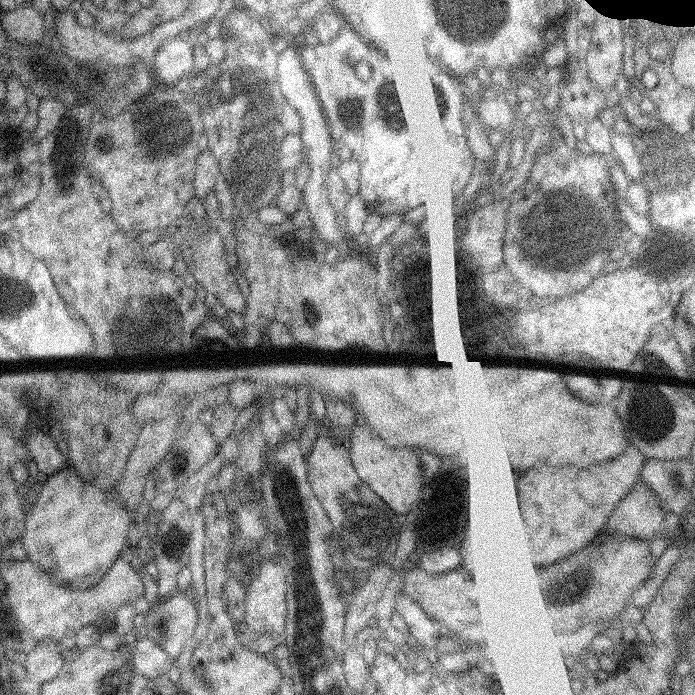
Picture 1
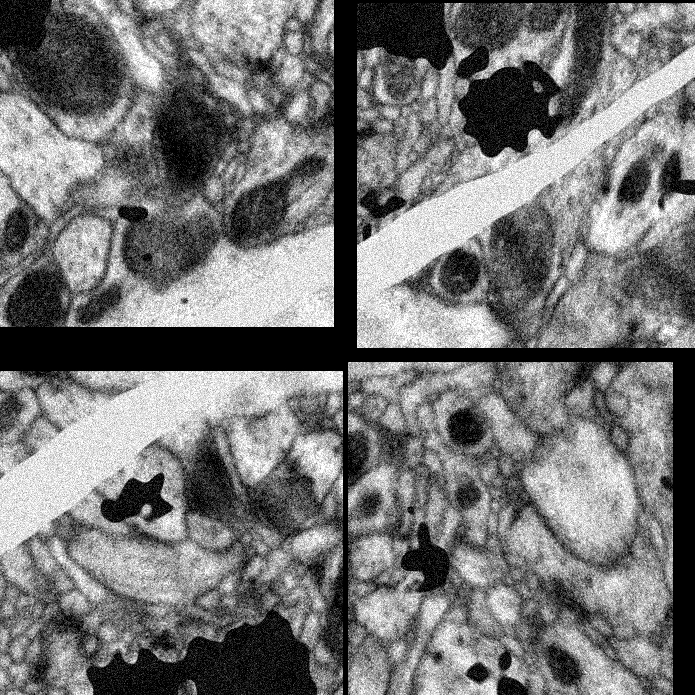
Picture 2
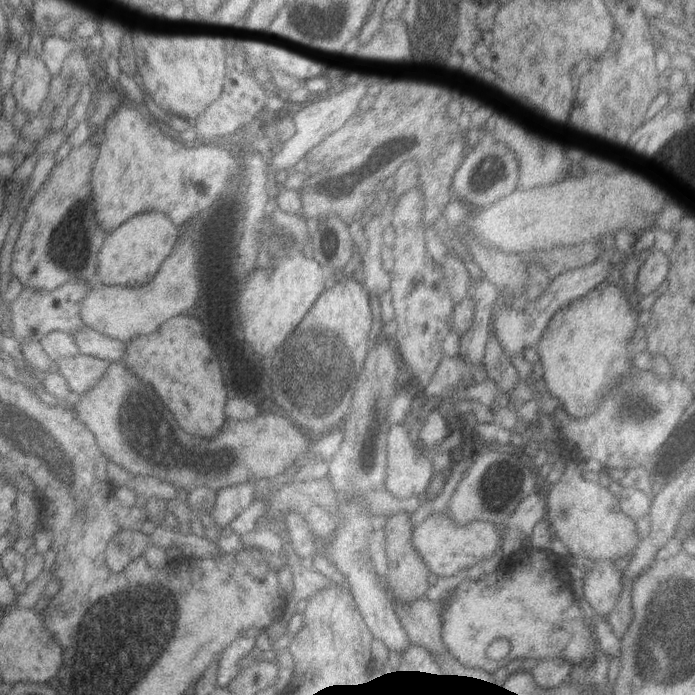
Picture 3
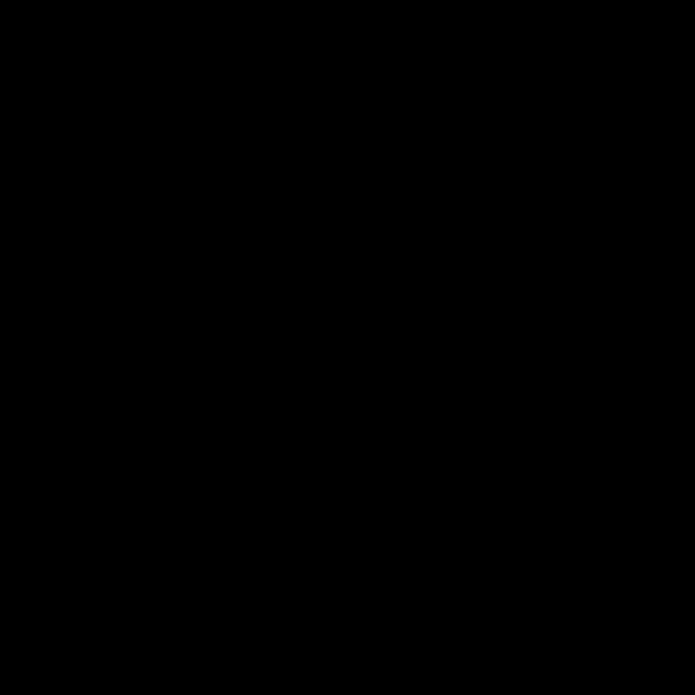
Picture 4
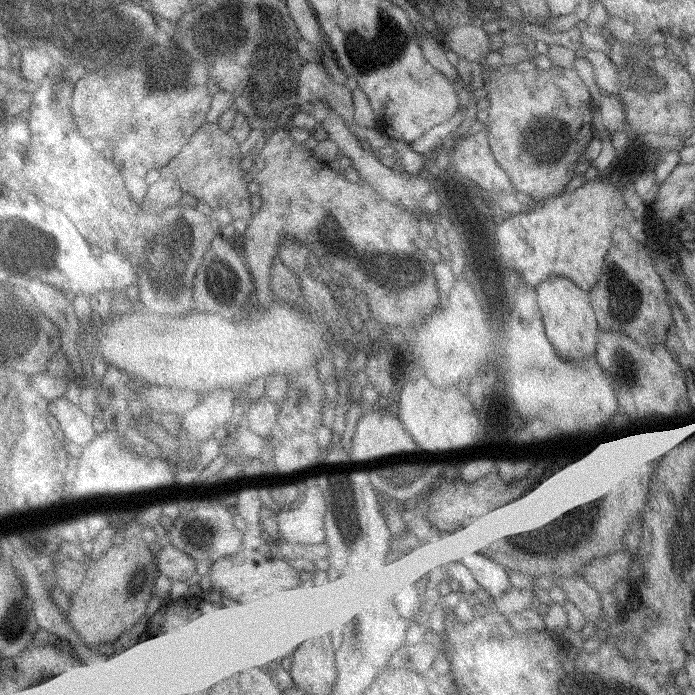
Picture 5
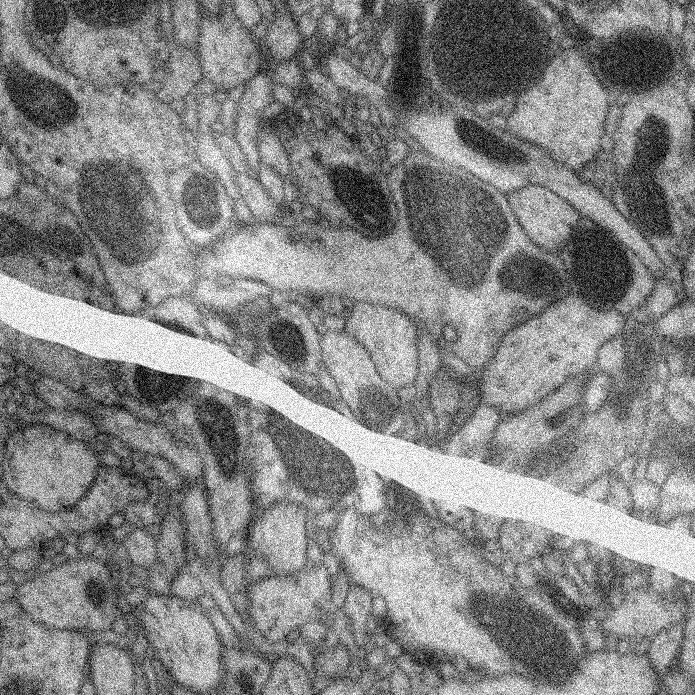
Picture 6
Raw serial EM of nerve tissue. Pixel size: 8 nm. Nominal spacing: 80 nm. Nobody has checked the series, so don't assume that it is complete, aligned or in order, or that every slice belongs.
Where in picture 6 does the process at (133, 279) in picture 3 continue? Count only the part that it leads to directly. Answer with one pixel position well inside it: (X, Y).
(548, 220)

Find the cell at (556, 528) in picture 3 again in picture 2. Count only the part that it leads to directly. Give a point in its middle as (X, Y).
(590, 686)

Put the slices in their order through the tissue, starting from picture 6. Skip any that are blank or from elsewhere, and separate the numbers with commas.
6, 2, 1, 5, 3

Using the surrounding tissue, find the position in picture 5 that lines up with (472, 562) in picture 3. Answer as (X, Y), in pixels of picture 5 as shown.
(230, 601)

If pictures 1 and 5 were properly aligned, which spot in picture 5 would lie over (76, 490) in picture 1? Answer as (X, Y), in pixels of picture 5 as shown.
(110, 465)

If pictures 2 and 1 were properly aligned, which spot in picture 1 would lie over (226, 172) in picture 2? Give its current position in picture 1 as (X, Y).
(394, 325)

